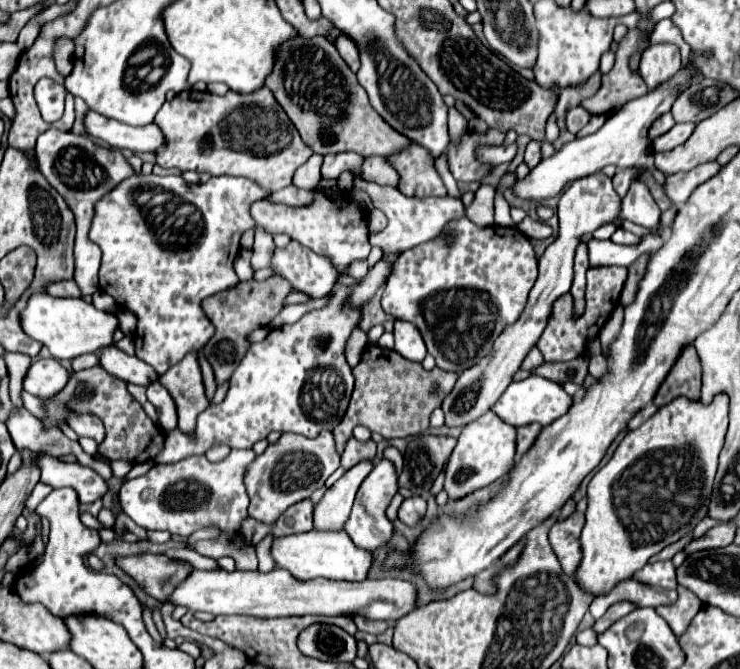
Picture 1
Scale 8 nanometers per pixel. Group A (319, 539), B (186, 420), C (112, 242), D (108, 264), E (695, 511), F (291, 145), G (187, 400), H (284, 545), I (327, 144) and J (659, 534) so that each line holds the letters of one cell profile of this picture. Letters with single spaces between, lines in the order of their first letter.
A H
B G
C D
E J
F
I

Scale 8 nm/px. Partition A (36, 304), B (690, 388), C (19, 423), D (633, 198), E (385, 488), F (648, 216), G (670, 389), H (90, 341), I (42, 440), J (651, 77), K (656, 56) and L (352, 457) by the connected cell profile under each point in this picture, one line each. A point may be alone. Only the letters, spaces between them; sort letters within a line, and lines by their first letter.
A H
B G
C I
D F
E
J K
L

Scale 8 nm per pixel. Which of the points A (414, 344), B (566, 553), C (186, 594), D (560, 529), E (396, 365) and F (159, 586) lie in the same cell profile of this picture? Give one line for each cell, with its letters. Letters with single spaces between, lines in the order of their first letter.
A
B D
C
E
F

